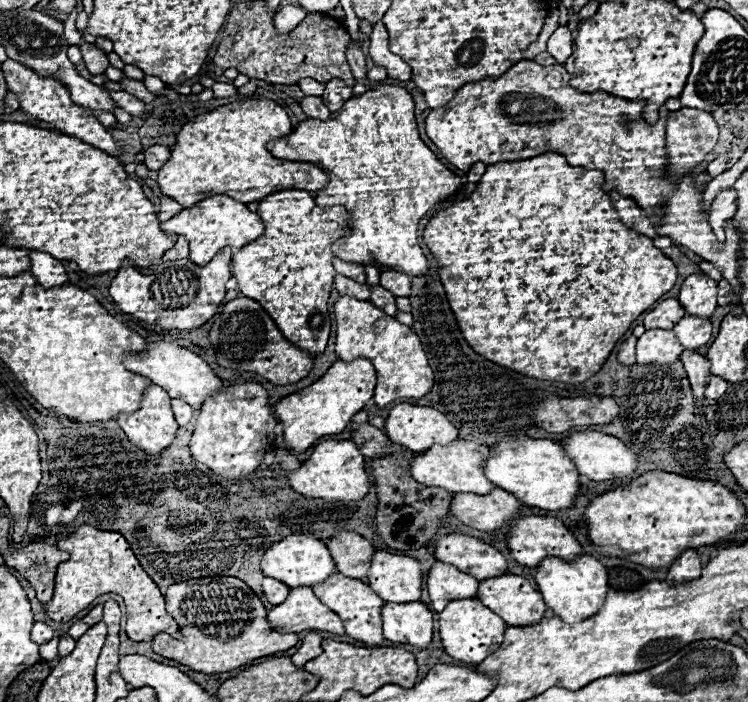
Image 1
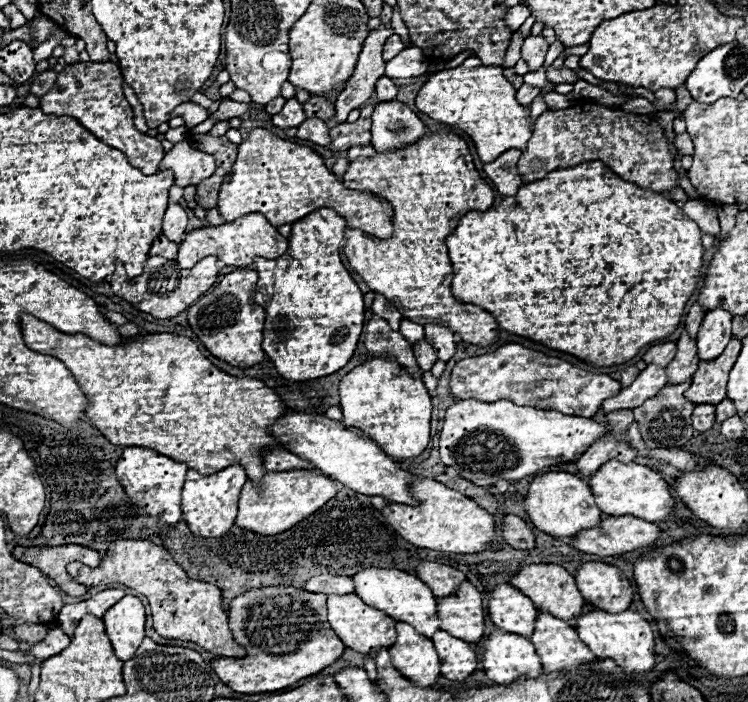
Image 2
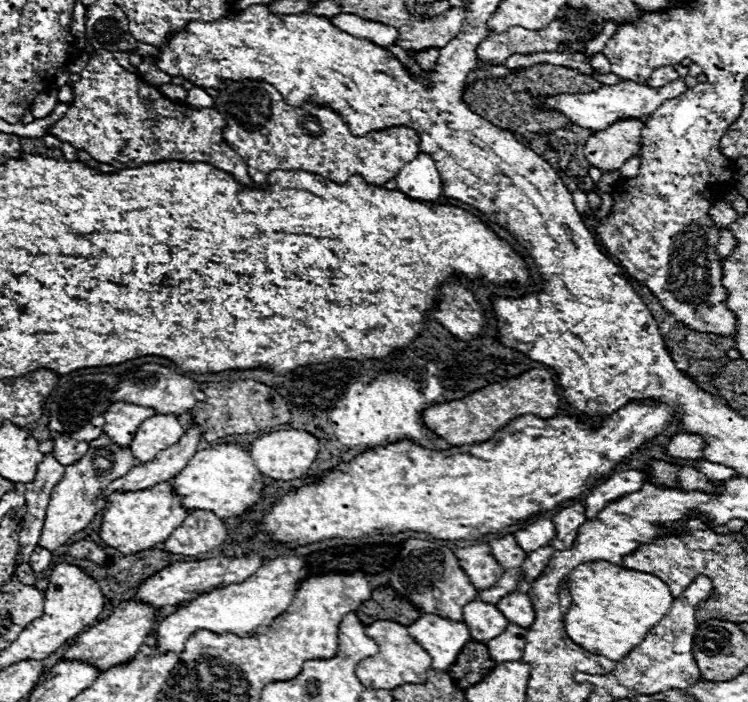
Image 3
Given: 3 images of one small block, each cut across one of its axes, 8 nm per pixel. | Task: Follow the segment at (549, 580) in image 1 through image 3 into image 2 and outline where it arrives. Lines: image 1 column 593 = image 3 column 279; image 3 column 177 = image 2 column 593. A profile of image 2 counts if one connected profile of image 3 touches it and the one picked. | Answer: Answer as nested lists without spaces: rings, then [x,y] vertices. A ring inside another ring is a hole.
[[[596,608],[576,620],[576,630],[580,634],[580,640],[598,658],[612,658],[628,676],[646,676],[654,668],[654,634],[648,620],[644,620],[638,612],[626,610],[622,614],[610,614]]]

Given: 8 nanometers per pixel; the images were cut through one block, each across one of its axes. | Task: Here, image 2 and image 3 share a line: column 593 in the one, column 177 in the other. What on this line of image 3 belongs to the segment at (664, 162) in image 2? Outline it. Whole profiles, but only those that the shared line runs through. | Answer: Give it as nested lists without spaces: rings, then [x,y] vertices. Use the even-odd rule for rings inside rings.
[[[94,52],[90,54],[88,66],[80,72],[80,82],[72,84],[74,88],[74,100],[70,102],[68,112],[64,118],[60,118],[52,128],[50,134],[56,136],[62,142],[70,142],[78,150],[86,150],[94,160],[102,164],[110,164],[114,168],[136,168],[150,162],[164,162],[164,160],[180,160],[180,162],[206,162],[216,166],[222,172],[232,174],[240,184],[254,186],[252,178],[248,176],[246,162],[232,150],[228,144],[224,144],[222,128],[224,118],[214,108],[190,108],[186,104],[176,104],[160,94],[158,88],[146,84],[136,74],[130,74],[124,70],[116,58],[114,52]]]

